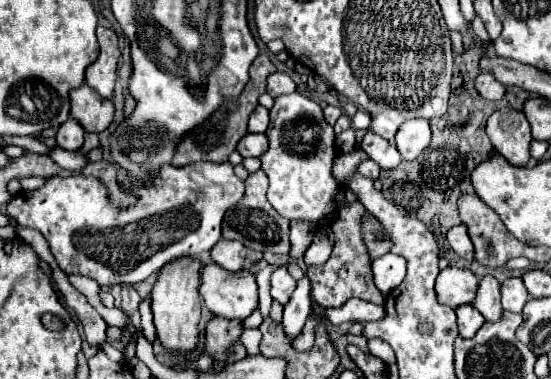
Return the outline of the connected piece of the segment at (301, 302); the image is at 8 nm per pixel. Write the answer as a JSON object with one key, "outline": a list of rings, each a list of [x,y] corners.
{"outline":[[[304,277],[298,281],[298,287],[292,293],[292,299],[284,305],[282,327],[284,327],[286,335],[290,339],[294,339],[302,331],[306,317],[310,317],[312,313],[314,313],[314,305],[310,299],[310,281],[308,281],[308,277]]]}

